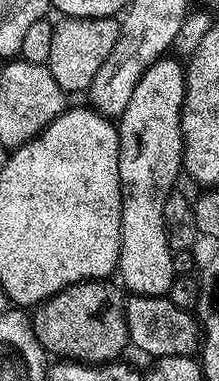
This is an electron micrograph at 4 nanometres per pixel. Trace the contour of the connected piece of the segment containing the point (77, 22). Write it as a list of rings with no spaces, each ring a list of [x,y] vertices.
[[[70,16],[56,21],[51,38],[51,58],[48,66],[55,82],[66,94],[84,93],[91,86],[95,74],[99,74],[99,66],[107,62],[107,54],[115,50],[115,42],[121,29],[120,19],[112,16],[87,18],[86,16]]]

